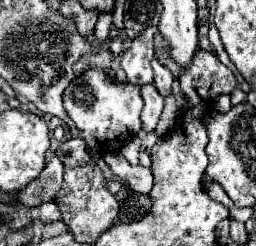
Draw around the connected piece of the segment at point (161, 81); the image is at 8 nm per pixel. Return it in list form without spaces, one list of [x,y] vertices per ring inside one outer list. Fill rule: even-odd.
[[[153,58],[151,66],[153,66],[153,72],[155,72],[155,78],[153,78],[155,88],[159,90],[161,96],[169,96],[171,94],[171,84],[173,84],[173,74],[163,64],[159,64],[157,58]]]

